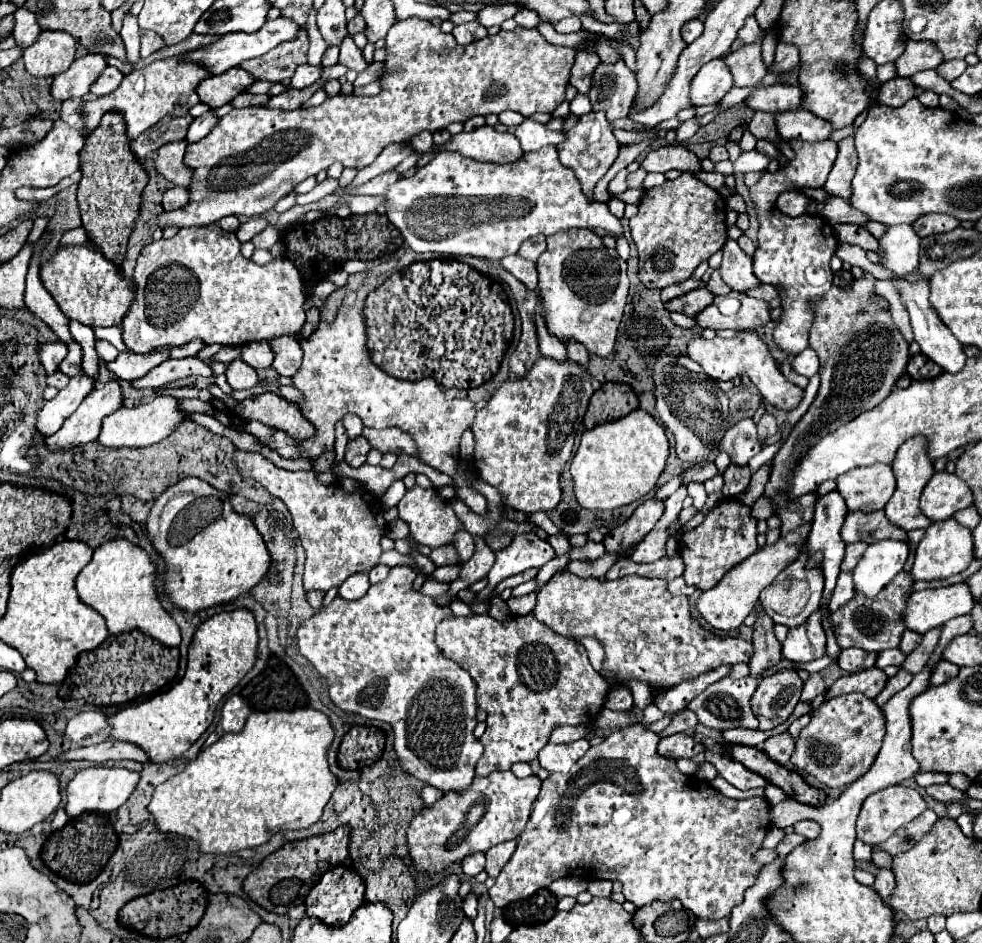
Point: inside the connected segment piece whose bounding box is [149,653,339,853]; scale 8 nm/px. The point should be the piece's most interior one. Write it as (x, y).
(273, 775)

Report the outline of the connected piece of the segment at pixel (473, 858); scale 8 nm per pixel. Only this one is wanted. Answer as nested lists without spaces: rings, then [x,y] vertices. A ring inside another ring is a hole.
[[[477,851],[477,855],[469,855],[469,857],[465,857],[461,861],[461,865],[463,865],[463,873],[465,875],[475,877],[479,871],[485,869],[485,853],[479,853]]]

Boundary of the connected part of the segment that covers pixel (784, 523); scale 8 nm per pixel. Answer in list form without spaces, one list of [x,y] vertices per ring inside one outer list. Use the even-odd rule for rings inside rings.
[[[865,273],[865,277],[855,279],[849,289],[833,287],[817,303],[809,347],[815,349],[821,359],[821,387],[809,411],[791,429],[783,447],[773,457],[771,477],[765,485],[765,495],[773,499],[777,517],[781,519],[781,535],[787,535],[813,519],[813,507],[817,501],[815,493],[803,495],[801,499],[785,499],[785,495],[781,495],[781,487],[785,487],[789,471],[793,471],[793,467],[797,467],[797,459],[805,455],[805,447],[813,447],[821,435],[829,435],[829,431],[843,427],[863,411],[877,407],[891,393],[895,381],[905,373],[909,361],[909,343],[893,325],[889,311],[871,301],[871,295],[875,293],[873,281],[875,279]]]

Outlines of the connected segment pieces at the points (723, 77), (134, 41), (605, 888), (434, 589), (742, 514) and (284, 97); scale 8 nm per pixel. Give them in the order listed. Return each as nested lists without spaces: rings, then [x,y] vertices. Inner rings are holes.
[[[723,59],[705,63],[691,81],[693,105],[717,105],[723,95],[733,87],[733,77]]]
[[[127,11],[123,17],[121,39],[127,47],[127,55],[131,57],[131,61],[137,61],[139,59],[139,25],[137,25],[137,17],[131,11]]]
[[[591,881],[587,891],[595,897],[609,897],[611,895],[611,881]]]
[[[427,579],[421,587],[421,593],[429,595],[429,597],[441,597],[445,593],[449,593],[449,585],[447,583],[439,583],[435,579]]]
[[[723,499],[719,501],[703,519],[701,525],[697,525],[695,529],[687,529],[683,531],[683,549],[681,549],[681,557],[685,563],[685,581],[687,585],[693,585],[701,591],[711,589],[719,583],[719,579],[737,563],[741,563],[743,559],[747,559],[749,555],[753,555],[759,545],[755,541],[757,537],[757,521],[749,515],[751,507],[745,507],[741,501],[737,499]]]
[[[317,81],[317,83],[313,83],[313,85],[305,87],[305,89],[287,89],[285,93],[273,97],[273,99],[267,103],[267,107],[297,109],[297,107],[301,107],[307,99],[311,99],[311,95],[313,95],[319,87],[323,87],[323,81]]]

